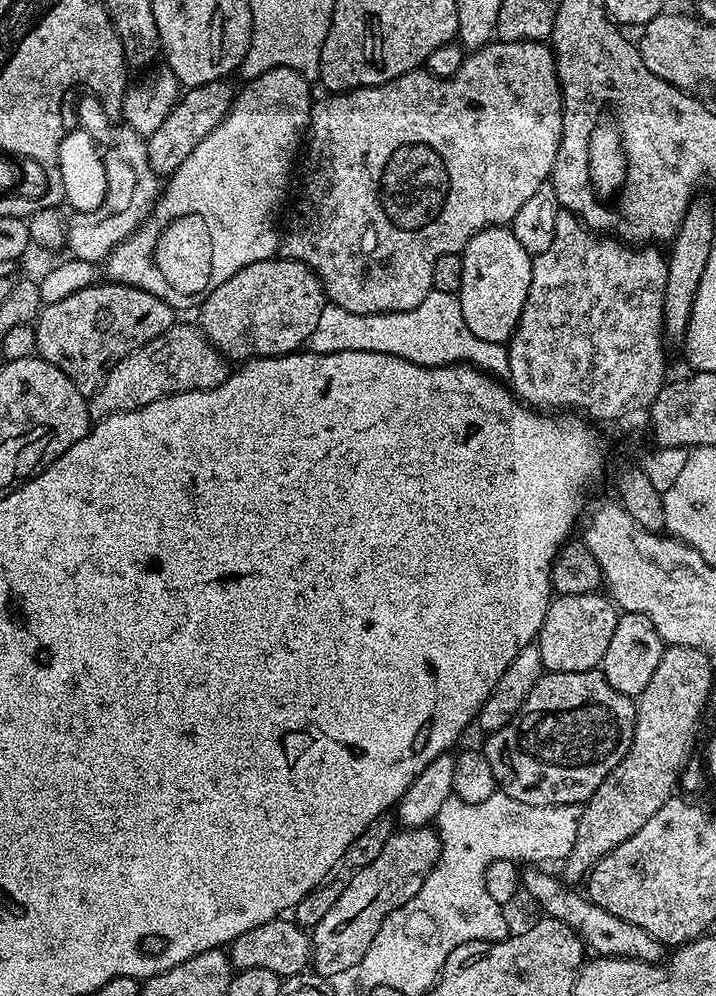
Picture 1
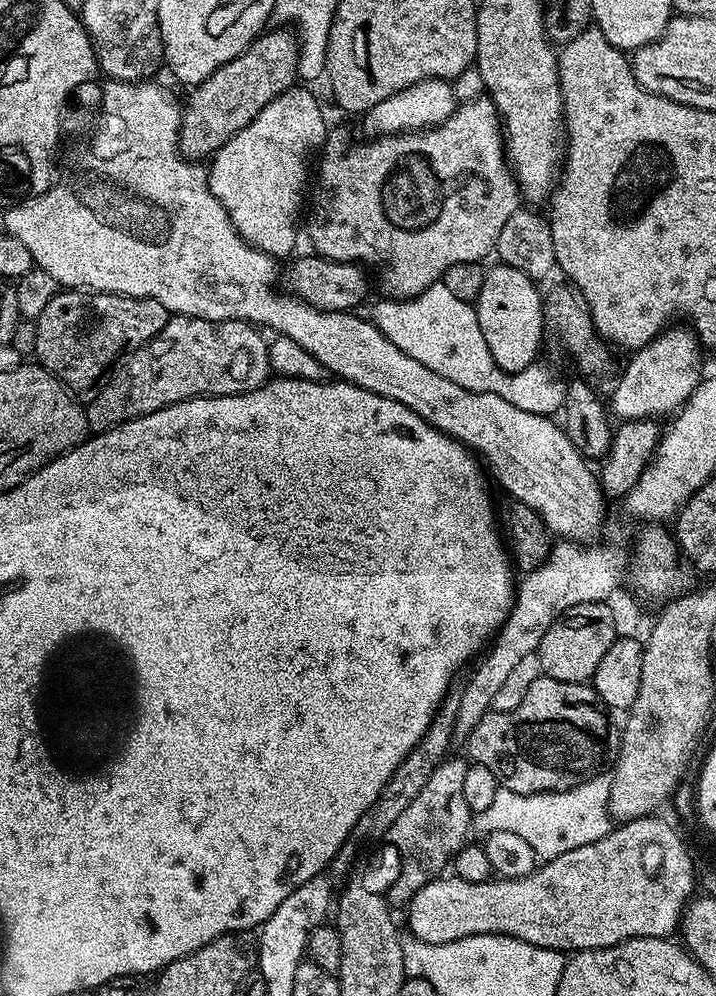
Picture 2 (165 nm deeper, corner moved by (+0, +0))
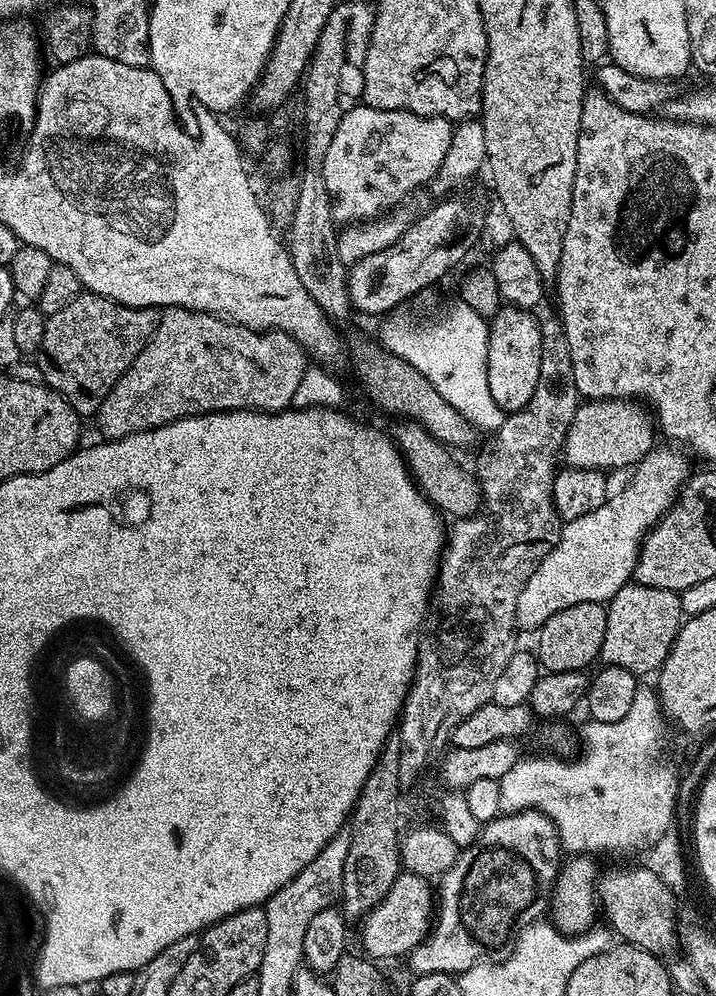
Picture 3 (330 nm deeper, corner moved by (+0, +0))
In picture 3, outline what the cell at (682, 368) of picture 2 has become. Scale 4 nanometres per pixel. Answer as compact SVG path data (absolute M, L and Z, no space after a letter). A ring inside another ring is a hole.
M590 400L581 403L570 422L570 430L564 436L563 463L570 468L631 469L654 448L652 428L654 432L653 417L639 403L631 400Z

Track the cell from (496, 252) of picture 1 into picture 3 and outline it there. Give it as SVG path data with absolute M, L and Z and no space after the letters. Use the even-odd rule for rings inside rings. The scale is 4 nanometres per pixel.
M502 306L490 318L488 326L488 381L490 382L490 395L494 402L506 414L517 412L530 402L530 394L534 394L534 386L538 386L538 366L542 363L542 334L540 333L540 320L531 311L523 308Z

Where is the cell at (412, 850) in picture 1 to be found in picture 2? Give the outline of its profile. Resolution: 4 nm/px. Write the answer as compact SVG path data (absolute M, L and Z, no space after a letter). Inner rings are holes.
M445 758L434 770L434 774L430 774L430 782L422 786L418 798L414 798L414 802L410 802L410 806L398 814L394 826L388 828L387 843L393 844L400 852L400 877L387 895L393 905L407 905L413 894L422 890L422 886L437 879L445 871L443 868L453 863L456 853L469 839L468 828L470 832L474 824L474 813L466 806L466 797L462 794L468 765L469 761L464 758Z

